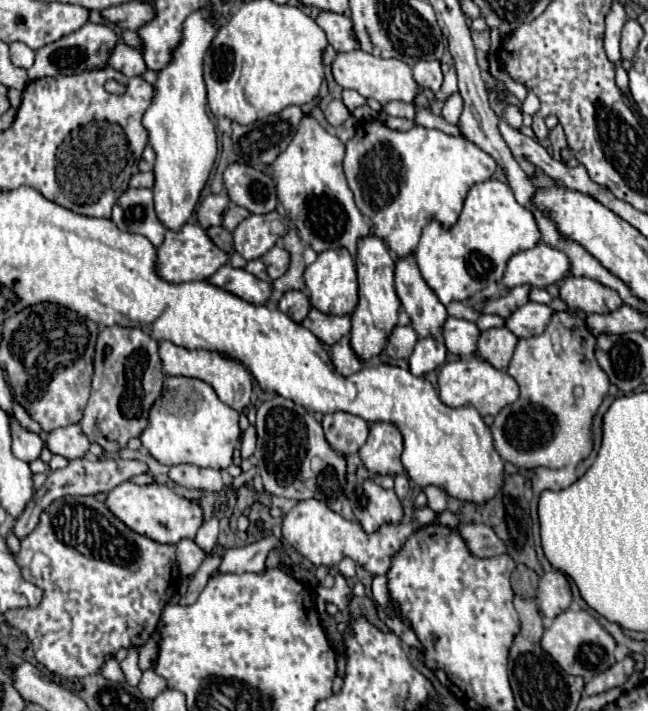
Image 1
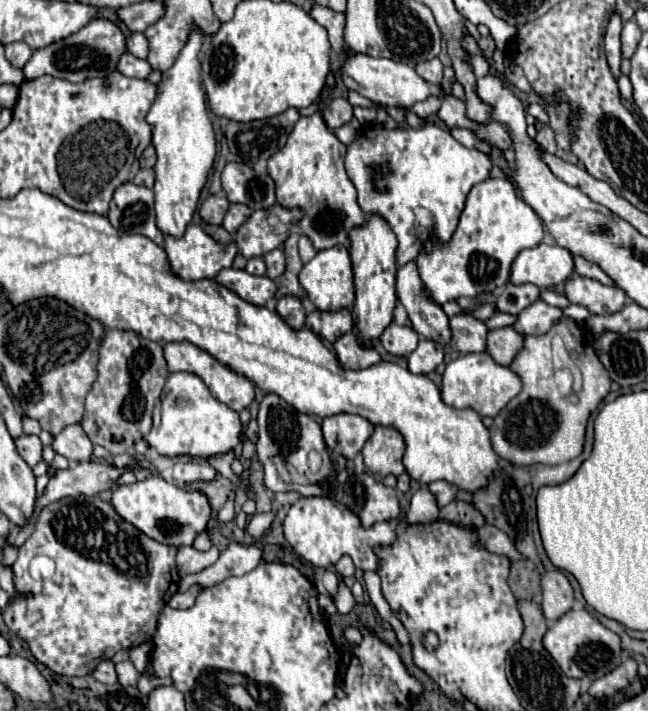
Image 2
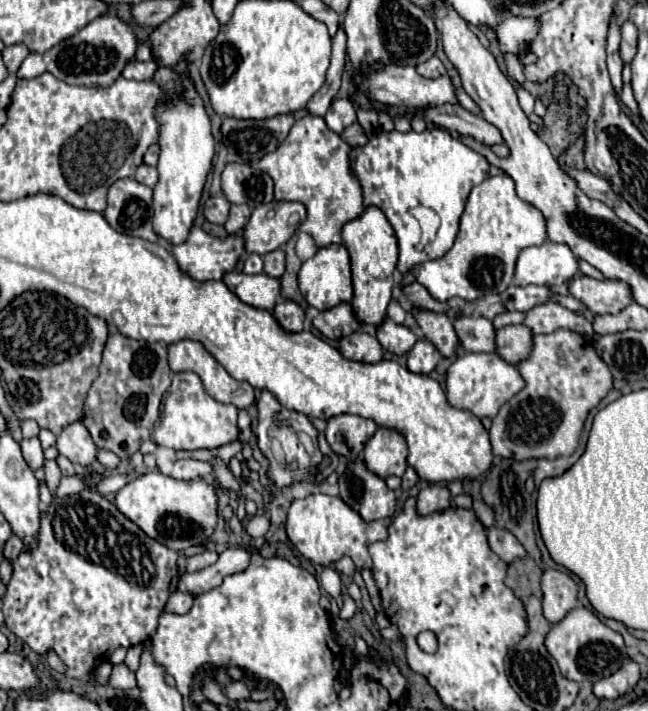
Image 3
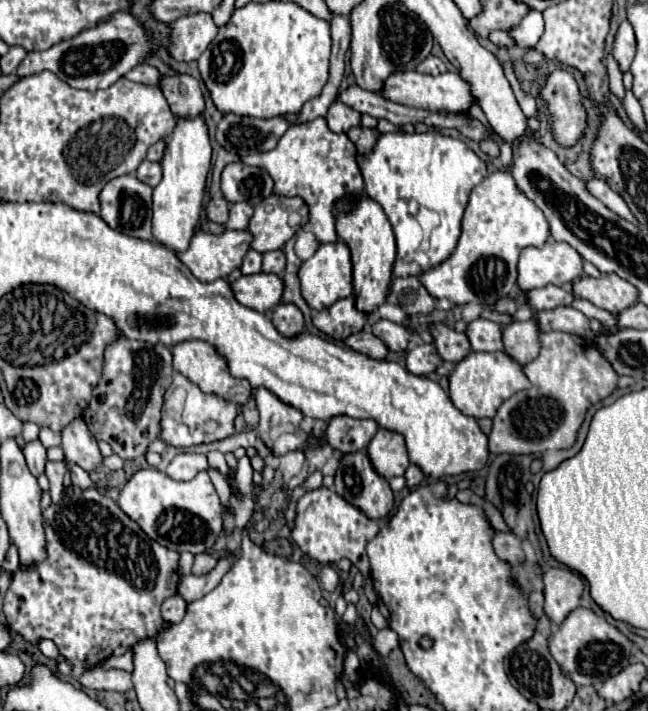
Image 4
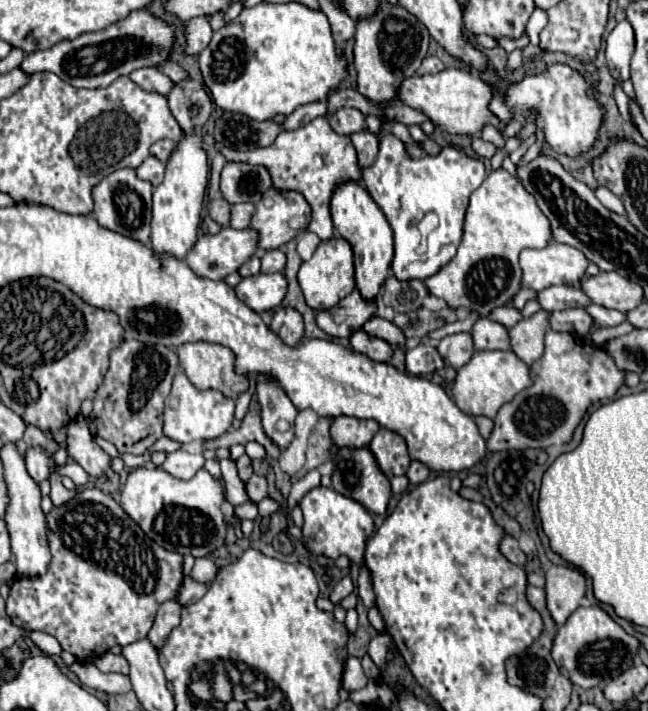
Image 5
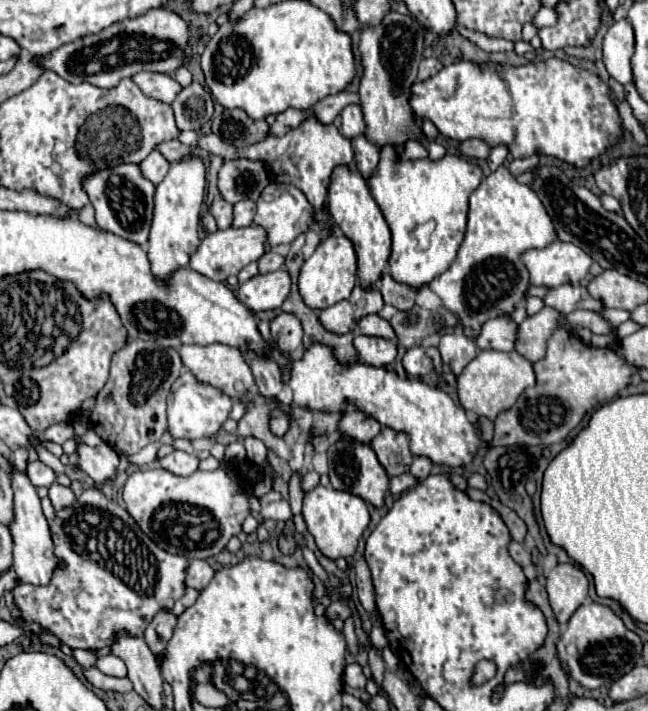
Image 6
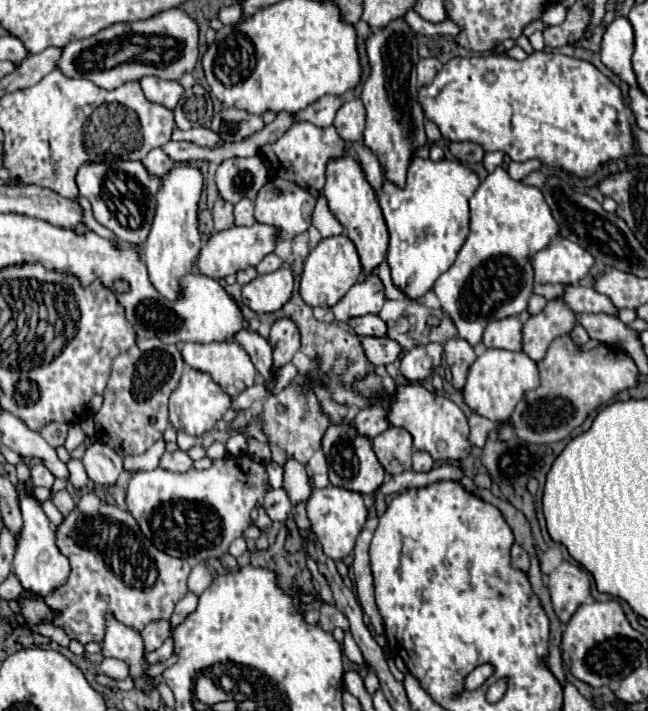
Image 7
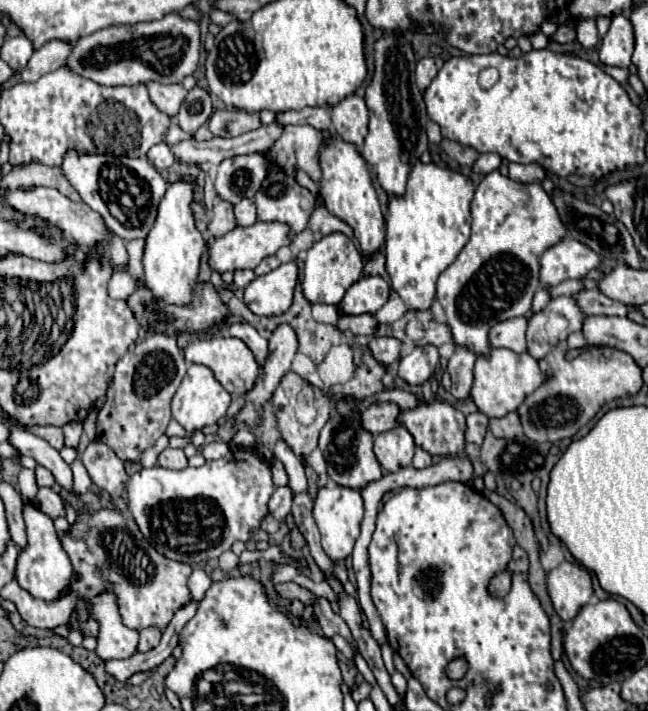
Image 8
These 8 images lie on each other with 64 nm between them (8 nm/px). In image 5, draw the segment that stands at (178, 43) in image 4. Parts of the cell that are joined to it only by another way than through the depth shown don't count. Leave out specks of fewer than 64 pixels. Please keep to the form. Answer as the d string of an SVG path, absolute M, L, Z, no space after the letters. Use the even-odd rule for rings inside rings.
M200 16L200 18L190 18L186 22L186 48L184 48L184 54L186 56L198 56L212 40L212 26L210 26L210 20L208 16Z

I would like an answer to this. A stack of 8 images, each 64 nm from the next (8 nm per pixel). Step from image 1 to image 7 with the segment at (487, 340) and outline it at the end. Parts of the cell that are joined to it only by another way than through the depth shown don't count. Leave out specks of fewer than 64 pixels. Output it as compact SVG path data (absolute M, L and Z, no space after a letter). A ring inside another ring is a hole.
M550 300L546 308L530 316L522 328L522 352L528 354L532 360L542 360L546 356L548 344L576 326L574 312L570 312L562 300Z

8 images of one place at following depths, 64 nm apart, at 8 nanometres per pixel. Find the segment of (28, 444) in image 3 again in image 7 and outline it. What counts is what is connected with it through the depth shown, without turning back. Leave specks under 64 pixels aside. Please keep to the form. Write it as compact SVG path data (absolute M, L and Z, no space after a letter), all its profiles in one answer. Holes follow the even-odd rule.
M38 462L38 464L34 464L34 466L30 468L30 480L32 480L32 486L52 488L52 484L54 484L54 474L52 474L42 462Z

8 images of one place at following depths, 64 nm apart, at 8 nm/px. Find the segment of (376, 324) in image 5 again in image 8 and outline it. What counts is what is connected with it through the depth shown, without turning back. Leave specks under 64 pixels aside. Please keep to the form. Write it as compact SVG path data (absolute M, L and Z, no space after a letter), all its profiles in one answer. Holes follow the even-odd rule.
M340 316L338 318L338 328L340 330L350 330L356 336L376 336L378 322L374 316Z

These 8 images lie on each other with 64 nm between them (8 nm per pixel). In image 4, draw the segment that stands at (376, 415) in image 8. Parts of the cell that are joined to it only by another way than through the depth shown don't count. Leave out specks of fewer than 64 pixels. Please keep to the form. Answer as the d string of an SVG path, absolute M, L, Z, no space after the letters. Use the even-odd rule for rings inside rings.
M334 416L328 422L326 440L334 450L338 450L342 454L354 454L354 452L366 450L368 442L376 434L376 430L378 430L378 424L374 420Z

